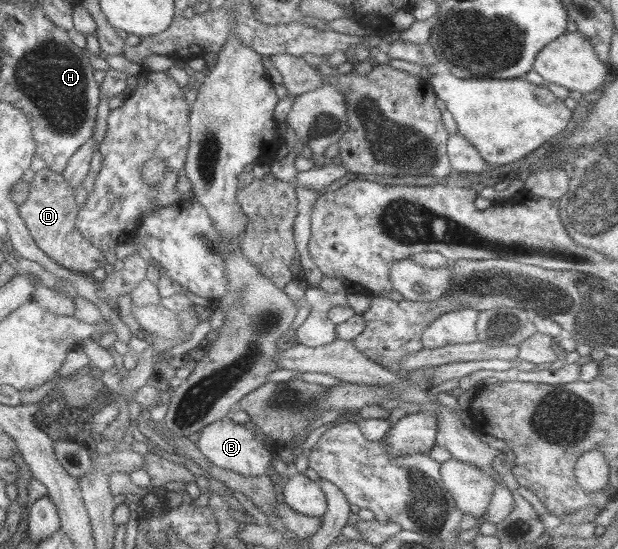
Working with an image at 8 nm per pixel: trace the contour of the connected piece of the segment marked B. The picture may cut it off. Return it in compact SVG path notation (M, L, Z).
M231 420L212 421L205 425L199 432L195 443L201 456L211 465L237 473L243 476L259 476L265 474L270 467L272 447L261 445L253 432L247 431L243 426L233 423Z

